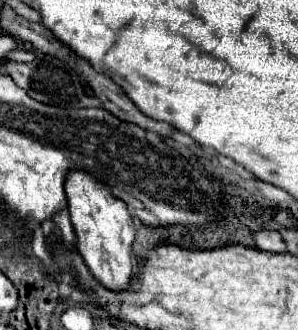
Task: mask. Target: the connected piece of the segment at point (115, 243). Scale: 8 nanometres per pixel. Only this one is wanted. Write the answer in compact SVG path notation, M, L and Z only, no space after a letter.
M70 170L66 174L64 192L80 256L88 264L94 278L102 282L102 286L106 286L108 290L122 290L124 286L128 286L132 278L130 250L136 234L128 206L122 200L118 200L110 192L110 188L102 184L96 176L90 176L90 172L82 170Z

